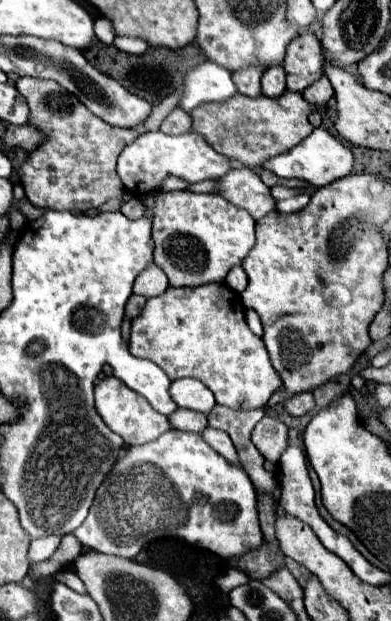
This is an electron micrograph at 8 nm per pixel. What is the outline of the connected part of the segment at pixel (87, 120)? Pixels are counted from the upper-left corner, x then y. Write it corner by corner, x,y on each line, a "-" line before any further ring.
19,78
17,90
23,94
31,108
31,120
29,124
37,126
45,134
45,142
29,154
29,162
23,162
19,174
21,184
25,188
25,196
29,202
33,202
39,208
49,210
71,210
71,212
87,212
89,208
99,208
111,198
119,198
123,194
123,184
117,176
115,164
119,152
139,136
137,128
111,128
109,124
103,124
95,114
91,114
71,92
61,88
59,84
51,80
39,80
39,78

